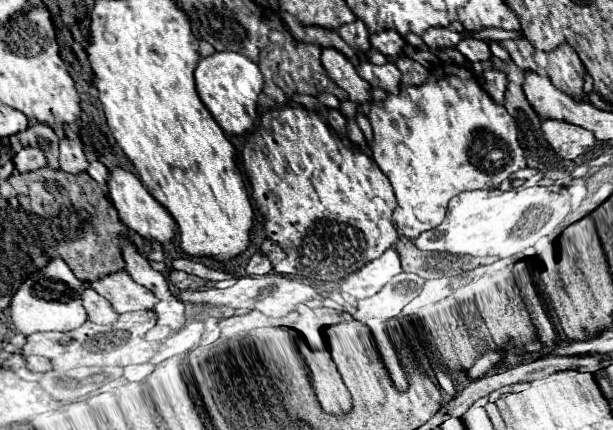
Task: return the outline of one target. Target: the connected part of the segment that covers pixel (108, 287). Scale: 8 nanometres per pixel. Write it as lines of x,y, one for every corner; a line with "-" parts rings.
127,270
111,272
109,276
103,276
95,282
89,282
89,286
99,292
103,298
107,298
115,312
131,312
131,310
151,310
157,302
151,290
145,286
139,286

